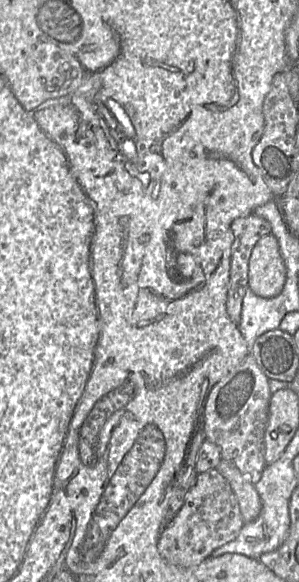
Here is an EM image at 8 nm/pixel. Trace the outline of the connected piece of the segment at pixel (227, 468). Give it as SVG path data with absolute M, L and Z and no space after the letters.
M221 459L216 469L226 478L235 493L244 523L254 521L262 508L261 499L254 484L228 460Z

